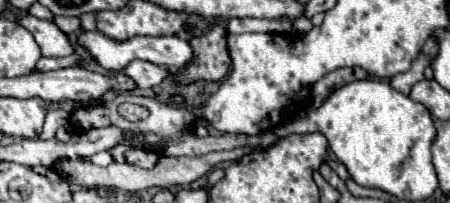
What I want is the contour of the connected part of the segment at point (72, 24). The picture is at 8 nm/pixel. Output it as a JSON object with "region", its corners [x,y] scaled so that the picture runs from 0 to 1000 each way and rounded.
{"region":[[[124,84],[120,113],[151,172],[160,172],[164,153],[178,143],[178,84]]]}

